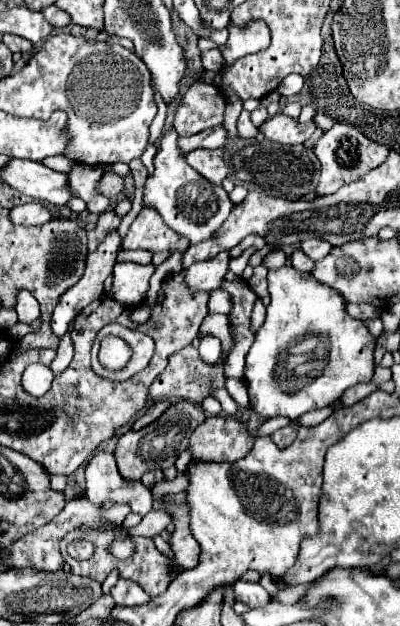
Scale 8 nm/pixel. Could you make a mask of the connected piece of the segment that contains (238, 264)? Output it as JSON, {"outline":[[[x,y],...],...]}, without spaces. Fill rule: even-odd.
{"outline":[[[245,251],[241,257],[237,257],[237,259],[231,259],[229,261],[229,269],[235,273],[235,275],[241,275],[243,273],[243,269],[247,267],[247,259],[249,259],[249,255],[251,255],[253,251]]]}

